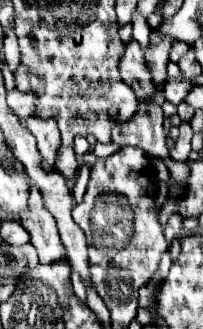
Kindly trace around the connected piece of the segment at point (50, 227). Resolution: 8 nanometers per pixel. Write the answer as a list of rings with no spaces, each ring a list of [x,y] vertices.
[[[31,184],[29,196],[29,210],[21,214],[21,224],[31,234],[31,244],[39,254],[41,264],[55,264],[67,260],[67,252],[63,250],[63,242],[59,238],[55,218],[45,210],[41,194],[37,192],[35,184]]]

